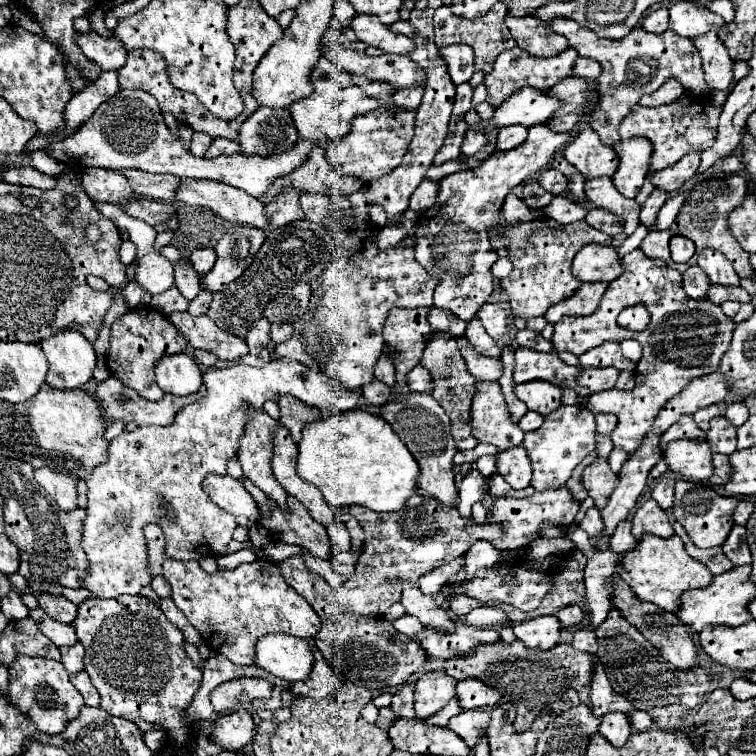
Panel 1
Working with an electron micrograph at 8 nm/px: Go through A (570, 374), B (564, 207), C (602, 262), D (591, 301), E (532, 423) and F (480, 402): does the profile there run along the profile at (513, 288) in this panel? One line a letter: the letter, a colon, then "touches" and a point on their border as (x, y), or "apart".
A: apart
B: touches (561, 222)
C: touches (578, 251)
D: touches (564, 299)
E: apart
F: apart

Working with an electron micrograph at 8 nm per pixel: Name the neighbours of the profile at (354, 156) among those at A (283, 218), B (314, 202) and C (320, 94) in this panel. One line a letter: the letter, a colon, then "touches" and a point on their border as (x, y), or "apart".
A: apart
B: apart
C: touches (365, 113)

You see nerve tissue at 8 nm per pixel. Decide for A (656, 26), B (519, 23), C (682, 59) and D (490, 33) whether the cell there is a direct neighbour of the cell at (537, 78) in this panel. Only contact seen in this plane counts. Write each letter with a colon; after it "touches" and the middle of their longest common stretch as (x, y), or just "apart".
A: apart
B: touches (540, 56)
C: touches (575, 49)
D: touches (497, 56)

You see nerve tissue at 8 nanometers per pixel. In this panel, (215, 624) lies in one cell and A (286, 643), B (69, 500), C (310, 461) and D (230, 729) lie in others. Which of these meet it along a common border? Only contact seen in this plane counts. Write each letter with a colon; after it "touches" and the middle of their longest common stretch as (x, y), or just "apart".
A: touches (277, 632)
B: apart
C: apart
D: apart

